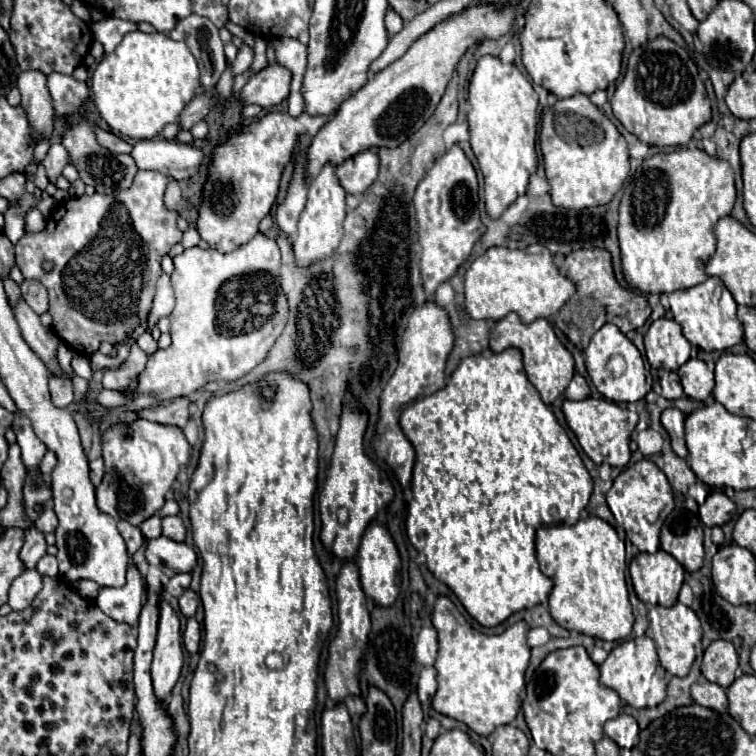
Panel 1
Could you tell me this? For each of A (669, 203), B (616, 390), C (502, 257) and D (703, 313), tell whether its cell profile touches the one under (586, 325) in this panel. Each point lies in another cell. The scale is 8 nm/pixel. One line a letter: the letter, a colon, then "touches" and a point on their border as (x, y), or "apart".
A: touches (636, 291)
B: touches (601, 327)
C: touches (572, 283)
D: apart

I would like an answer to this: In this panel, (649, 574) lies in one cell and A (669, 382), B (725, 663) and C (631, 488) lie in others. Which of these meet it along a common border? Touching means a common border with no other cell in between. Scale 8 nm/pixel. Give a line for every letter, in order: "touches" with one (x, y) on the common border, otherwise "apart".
A: apart
B: apart
C: touches (643, 552)

